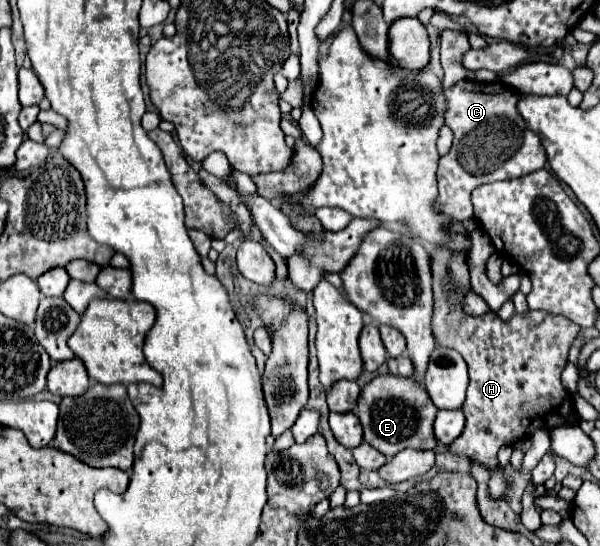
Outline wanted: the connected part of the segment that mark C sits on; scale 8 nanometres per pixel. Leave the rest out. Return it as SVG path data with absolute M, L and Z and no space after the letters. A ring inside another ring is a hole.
M461 80L455 86L445 90L447 112L445 126L455 134L451 150L439 160L439 196L435 208L441 216L467 222L473 216L471 192L487 182L511 180L545 166L545 150L537 136L525 126L515 104L519 100L517 90L509 88L503 82L471 82ZM465 136L465 158L461 154L461 140Z

